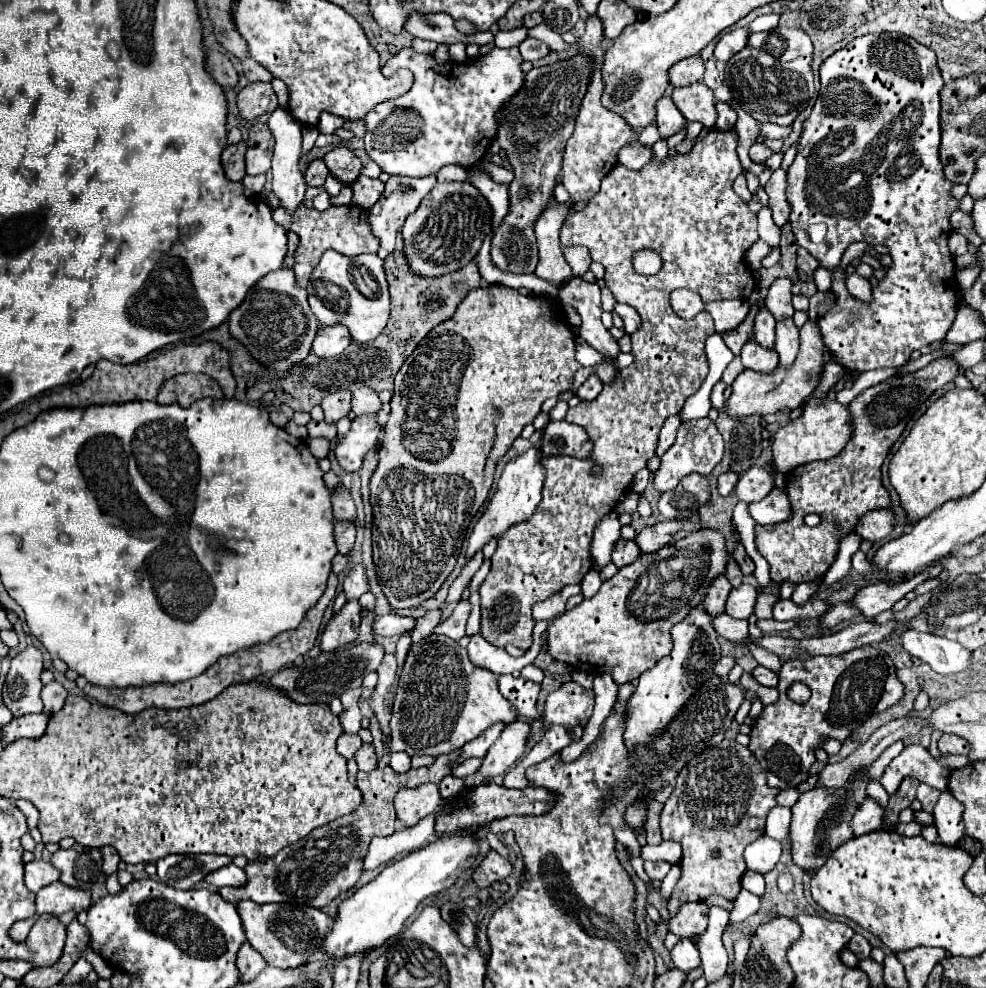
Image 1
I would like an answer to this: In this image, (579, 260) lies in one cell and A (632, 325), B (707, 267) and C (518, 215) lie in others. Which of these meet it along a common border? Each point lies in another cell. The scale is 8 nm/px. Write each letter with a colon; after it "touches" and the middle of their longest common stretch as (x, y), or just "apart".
A: apart
B: touches (583, 247)
C: apart

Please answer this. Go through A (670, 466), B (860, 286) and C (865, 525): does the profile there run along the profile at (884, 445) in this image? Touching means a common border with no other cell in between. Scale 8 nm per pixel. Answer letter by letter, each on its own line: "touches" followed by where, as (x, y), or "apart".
A: apart
B: apart
C: touches (866, 513)

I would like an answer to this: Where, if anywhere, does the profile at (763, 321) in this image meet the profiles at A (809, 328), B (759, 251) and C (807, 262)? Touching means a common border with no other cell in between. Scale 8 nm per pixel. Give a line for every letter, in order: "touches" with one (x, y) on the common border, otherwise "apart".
A: apart
B: apart
C: apart

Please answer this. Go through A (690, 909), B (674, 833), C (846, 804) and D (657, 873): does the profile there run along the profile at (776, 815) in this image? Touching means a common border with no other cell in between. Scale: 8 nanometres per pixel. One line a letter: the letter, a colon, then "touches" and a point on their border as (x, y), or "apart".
A: apart
B: touches (767, 816)
C: touches (789, 825)
D: apart

